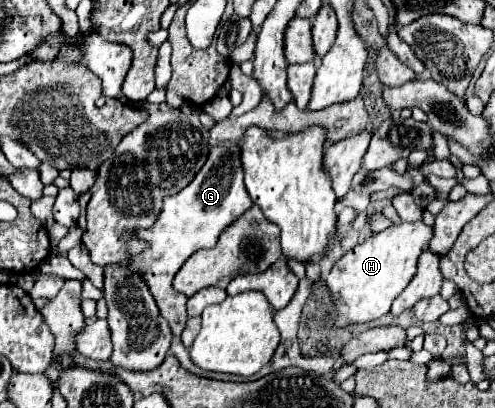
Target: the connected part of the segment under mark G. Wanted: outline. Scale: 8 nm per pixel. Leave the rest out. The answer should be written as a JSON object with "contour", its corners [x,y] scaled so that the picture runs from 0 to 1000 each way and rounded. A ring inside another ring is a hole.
{"contour":[[[479,350],[438,355],[426,365],[410,414],[394,429],[394,439],[358,478],[329,488],[329,512],[317,542],[301,561],[257,561],[248,571],[248,586],[257,591],[269,576],[285,576],[285,586],[297,591],[301,605],[281,625],[265,625],[257,645],[261,659],[281,669],[297,694],[325,772],[337,782],[354,826],[366,821],[378,787],[378,767],[374,767],[378,728],[370,718],[358,718],[345,699],[354,669],[394,615],[434,605],[446,566],[463,547],[471,547],[475,532],[491,527],[503,507],[507,507],[507,488],[491,449],[483,355]]]}

